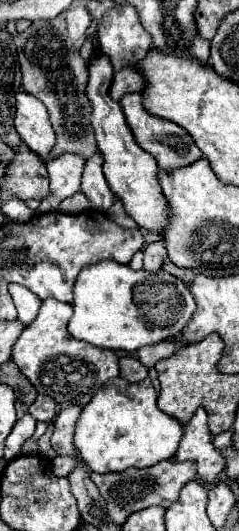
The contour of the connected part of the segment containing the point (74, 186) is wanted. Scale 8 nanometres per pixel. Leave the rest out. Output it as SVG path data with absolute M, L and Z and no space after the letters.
M64 153L58 159L48 161L48 175L50 175L50 193L42 199L38 213L56 211L58 203L74 193L80 191L80 179L84 171L84 159L72 153Z

